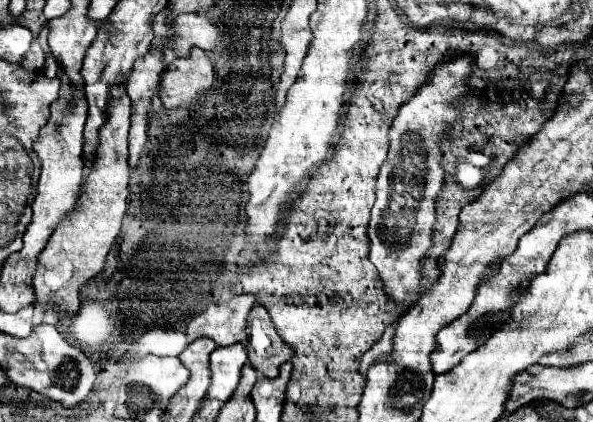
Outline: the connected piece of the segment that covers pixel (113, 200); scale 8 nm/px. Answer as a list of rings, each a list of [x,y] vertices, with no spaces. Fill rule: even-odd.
[[[125,83],[111,89],[111,105],[107,105],[107,125],[99,129],[99,149],[95,151],[95,161],[85,175],[83,189],[79,195],[79,205],[75,213],[67,213],[59,223],[59,229],[51,235],[51,241],[39,253],[39,265],[33,277],[33,287],[37,301],[49,305],[61,305],[67,315],[79,309],[79,287],[95,277],[109,253],[127,209],[127,185],[129,185],[129,165],[127,165],[127,135],[131,127],[131,99],[127,95]]]

